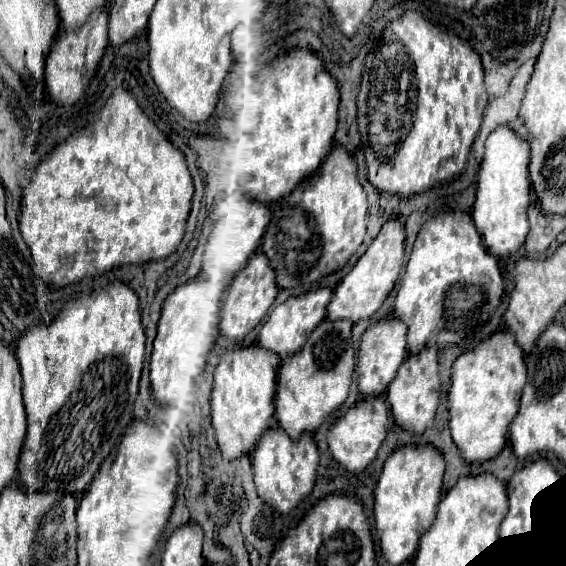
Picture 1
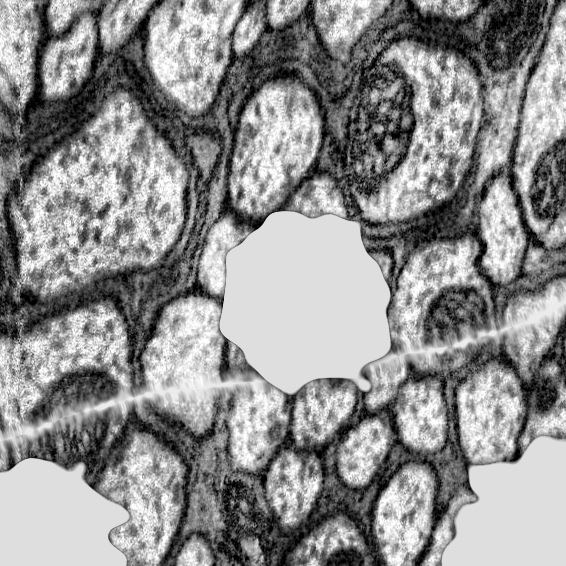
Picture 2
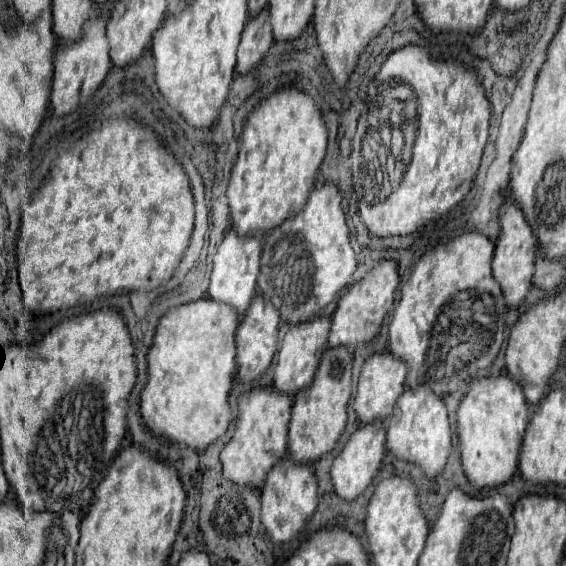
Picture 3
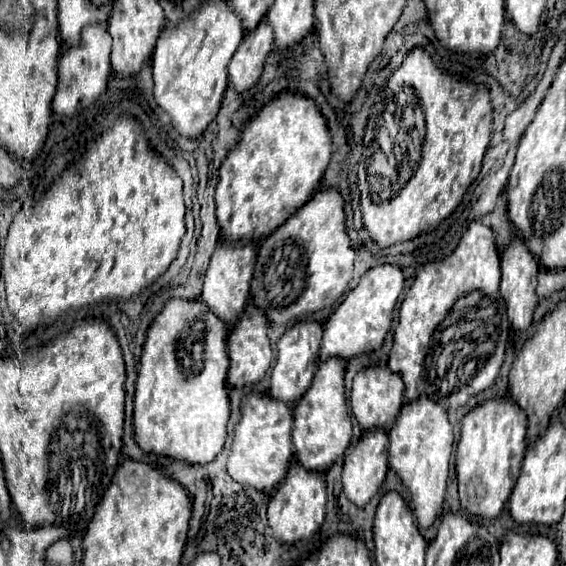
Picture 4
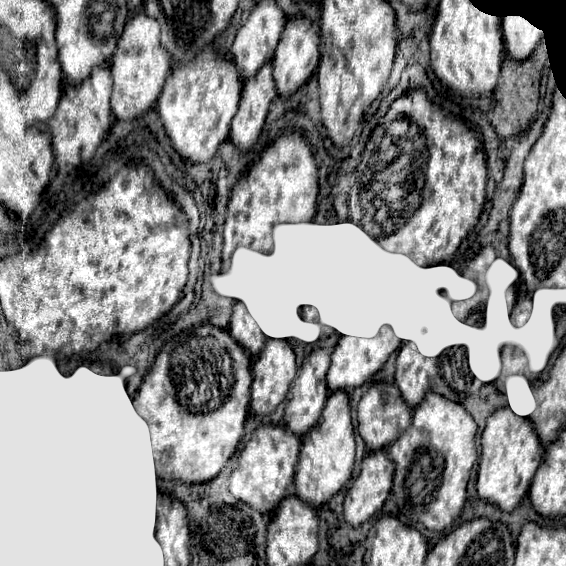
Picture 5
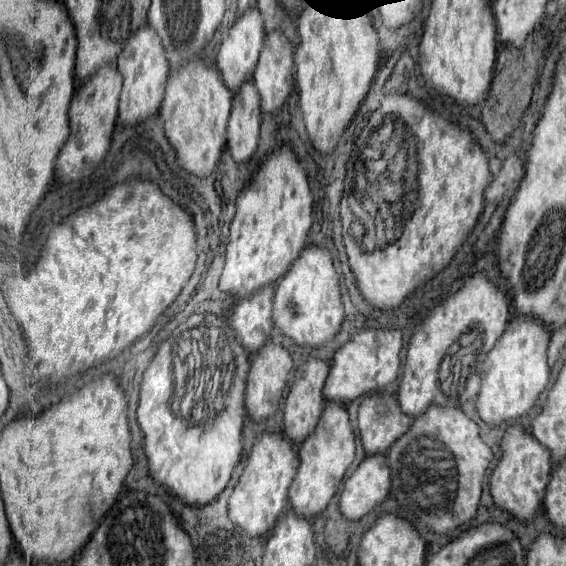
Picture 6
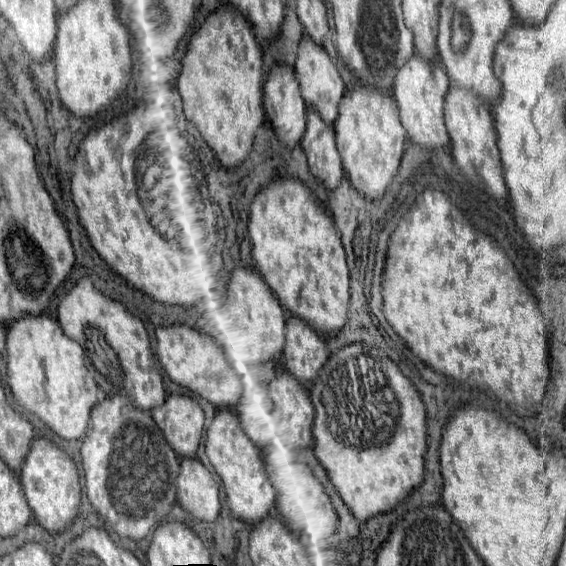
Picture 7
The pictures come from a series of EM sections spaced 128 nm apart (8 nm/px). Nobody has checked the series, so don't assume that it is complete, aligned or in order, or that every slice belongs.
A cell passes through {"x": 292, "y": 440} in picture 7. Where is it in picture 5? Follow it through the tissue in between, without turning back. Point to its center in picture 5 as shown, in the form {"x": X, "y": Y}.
{"x": 274, "y": 368}

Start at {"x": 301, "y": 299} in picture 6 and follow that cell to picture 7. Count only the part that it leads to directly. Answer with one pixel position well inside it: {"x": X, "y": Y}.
{"x": 253, "y": 322}

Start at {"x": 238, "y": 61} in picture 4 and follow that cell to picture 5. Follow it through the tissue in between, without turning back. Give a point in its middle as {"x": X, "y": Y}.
{"x": 259, "y": 92}

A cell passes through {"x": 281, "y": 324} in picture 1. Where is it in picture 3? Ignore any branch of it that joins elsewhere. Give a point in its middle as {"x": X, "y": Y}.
{"x": 298, "y": 359}

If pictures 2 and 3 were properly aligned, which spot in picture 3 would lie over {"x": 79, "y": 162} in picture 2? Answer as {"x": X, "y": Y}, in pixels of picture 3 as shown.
{"x": 84, "y": 160}

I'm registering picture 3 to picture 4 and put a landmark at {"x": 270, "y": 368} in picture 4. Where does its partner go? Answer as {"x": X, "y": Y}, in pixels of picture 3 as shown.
{"x": 279, "y": 372}

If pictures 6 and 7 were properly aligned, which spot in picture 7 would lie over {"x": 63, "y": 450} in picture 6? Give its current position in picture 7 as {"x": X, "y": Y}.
{"x": 509, "y": 458}

